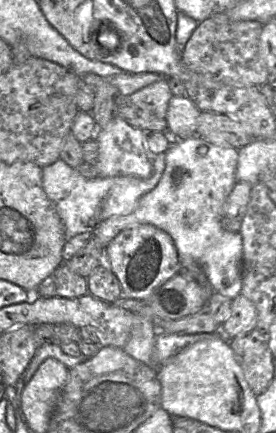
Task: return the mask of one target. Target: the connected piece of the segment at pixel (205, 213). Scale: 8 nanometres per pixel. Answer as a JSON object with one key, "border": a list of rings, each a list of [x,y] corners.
{"border":[[[193,135],[170,145],[165,153],[165,169],[159,183],[140,198],[136,209],[128,215],[110,217],[98,225],[91,234],[106,249],[121,231],[139,224],[153,225],[171,236],[179,257],[191,257],[199,264],[215,292],[232,300],[241,293],[242,289],[243,244],[239,232],[230,232],[222,228],[221,219],[223,206],[237,182],[238,149],[218,146],[198,135]]]}

